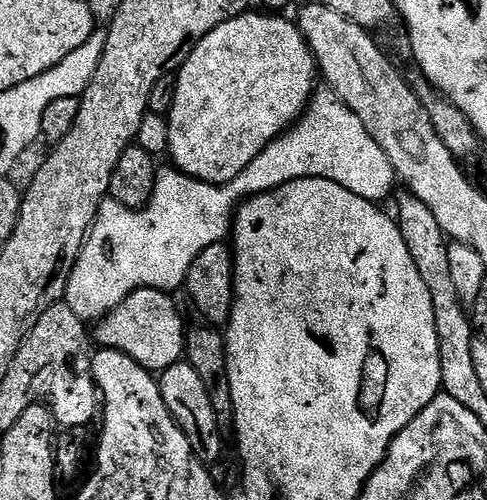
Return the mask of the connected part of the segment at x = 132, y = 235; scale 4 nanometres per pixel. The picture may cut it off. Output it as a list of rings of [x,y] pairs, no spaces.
[[[322,86],[310,97],[310,105],[302,113],[301,120],[295,120],[277,140],[256,157],[239,176],[229,184],[205,184],[191,176],[185,176],[177,170],[159,171],[154,193],[144,208],[136,209],[122,205],[107,198],[98,208],[98,217],[86,237],[86,245],[82,247],[80,258],[72,270],[66,283],[64,303],[72,306],[76,318],[87,322],[97,322],[110,315],[114,308],[120,306],[132,293],[141,288],[155,288],[161,292],[177,293],[185,285],[188,270],[192,262],[196,262],[200,250],[207,246],[223,243],[231,235],[232,225],[240,201],[243,198],[259,196],[265,192],[276,190],[288,182],[296,182],[300,178],[328,178],[344,190],[352,190],[352,194],[360,194],[360,198],[383,202],[395,191],[396,177],[392,162],[388,162],[388,154],[376,146],[376,138],[364,130],[364,122],[344,106],[342,99],[331,92],[329,87]]]

